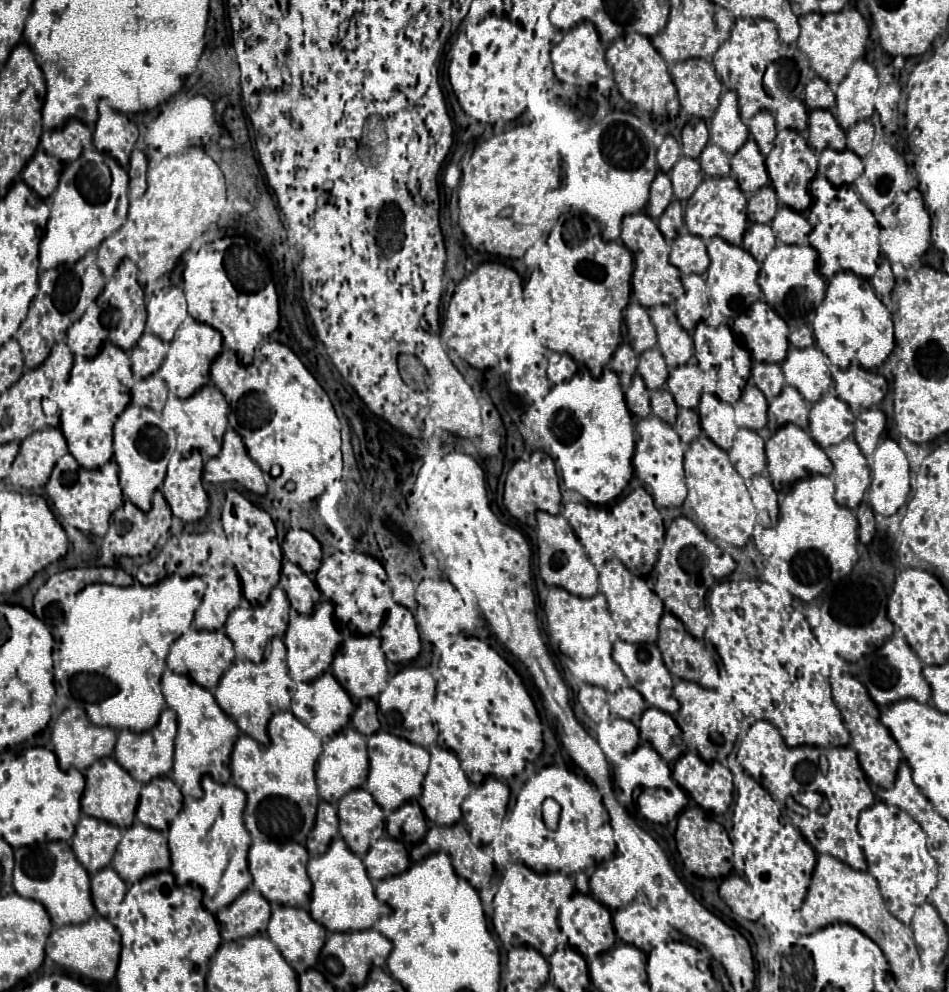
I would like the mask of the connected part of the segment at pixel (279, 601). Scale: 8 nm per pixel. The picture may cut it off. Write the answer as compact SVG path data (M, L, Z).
M274 587L270 593L270 599L264 605L258 607L236 607L226 625L224 625L224 633L232 639L236 653L260 663L264 659L264 651L266 651L266 643L274 637L282 637L282 631L286 631L286 619L288 619L288 599L284 595L284 591L280 587Z

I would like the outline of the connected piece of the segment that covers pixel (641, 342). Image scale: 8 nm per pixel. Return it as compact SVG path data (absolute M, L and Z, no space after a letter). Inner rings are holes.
M638 301L628 303L624 309L624 323L628 329L628 343L636 353L642 353L658 343L658 339L654 339L654 325L650 323L648 309Z

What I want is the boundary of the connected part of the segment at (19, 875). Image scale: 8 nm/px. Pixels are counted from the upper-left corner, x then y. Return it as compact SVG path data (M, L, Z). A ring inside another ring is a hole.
M48 841L34 847L20 847L14 851L14 889L18 895L34 899L44 905L54 925L66 923L84 923L94 915L92 895L90 895L90 877L86 869L74 859L72 847L66 841Z

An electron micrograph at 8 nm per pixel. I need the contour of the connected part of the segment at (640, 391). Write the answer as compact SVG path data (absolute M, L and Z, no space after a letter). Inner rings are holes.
M634 375L632 379L632 385L630 389L626 391L626 405L630 409L630 413L636 417L636 419L644 419L648 417L652 411L650 411L650 391L646 389L644 381L640 375Z

